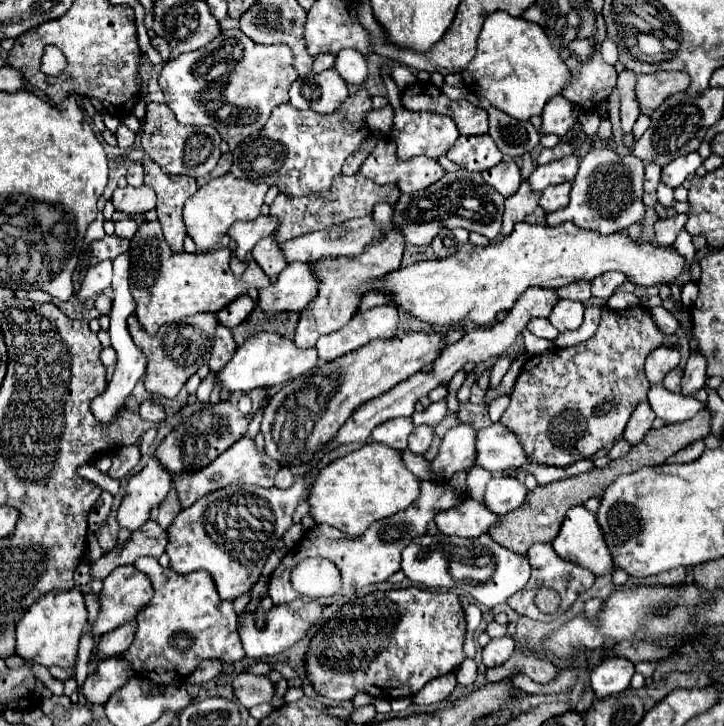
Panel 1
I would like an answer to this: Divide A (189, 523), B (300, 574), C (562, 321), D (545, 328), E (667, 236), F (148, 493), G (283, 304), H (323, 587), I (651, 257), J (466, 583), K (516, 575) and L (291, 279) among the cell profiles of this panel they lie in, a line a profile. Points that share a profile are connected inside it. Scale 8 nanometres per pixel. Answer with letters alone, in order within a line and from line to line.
A
B H
C
D
E
F
G L
I
J K

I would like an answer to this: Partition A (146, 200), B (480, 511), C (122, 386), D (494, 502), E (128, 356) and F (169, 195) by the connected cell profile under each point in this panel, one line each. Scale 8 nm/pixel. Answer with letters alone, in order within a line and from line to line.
A
B
C E
D
F

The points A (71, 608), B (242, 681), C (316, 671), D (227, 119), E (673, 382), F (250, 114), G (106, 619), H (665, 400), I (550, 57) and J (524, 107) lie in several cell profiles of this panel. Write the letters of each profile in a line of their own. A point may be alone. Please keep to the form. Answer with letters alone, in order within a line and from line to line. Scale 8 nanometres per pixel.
A
B
C
D F
E
G
H
I J

